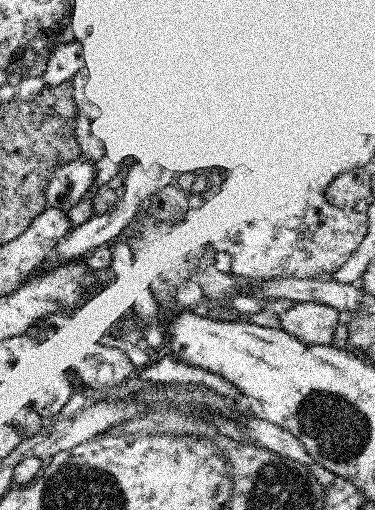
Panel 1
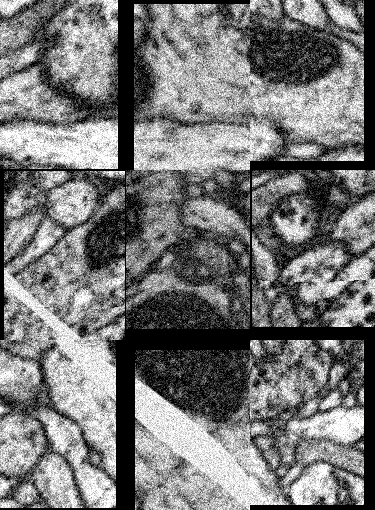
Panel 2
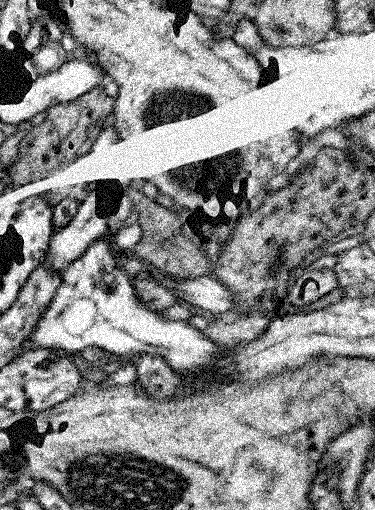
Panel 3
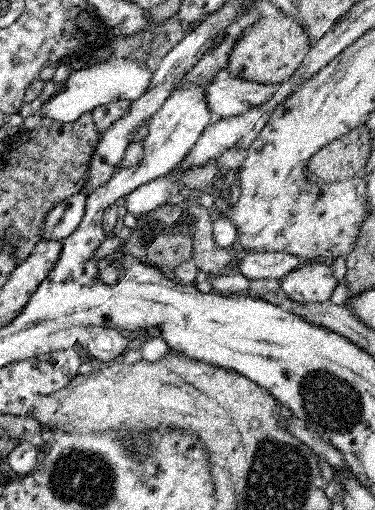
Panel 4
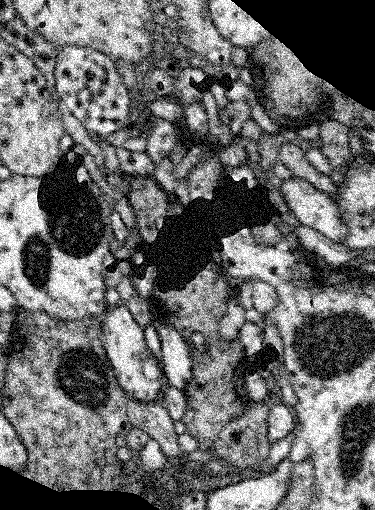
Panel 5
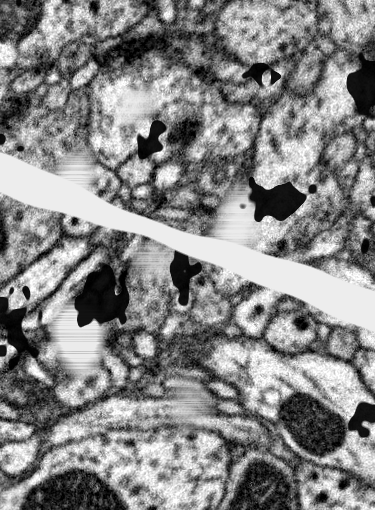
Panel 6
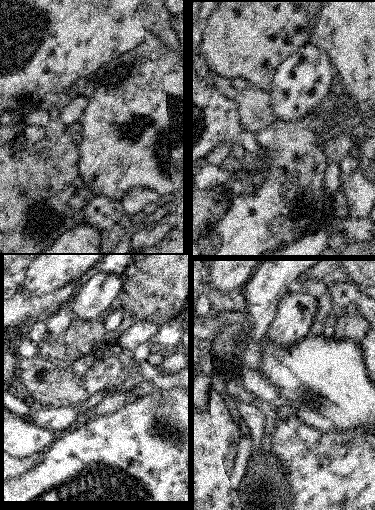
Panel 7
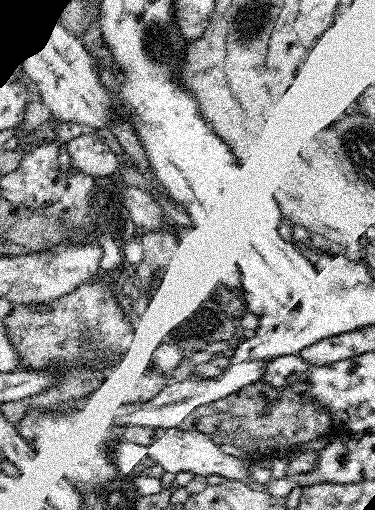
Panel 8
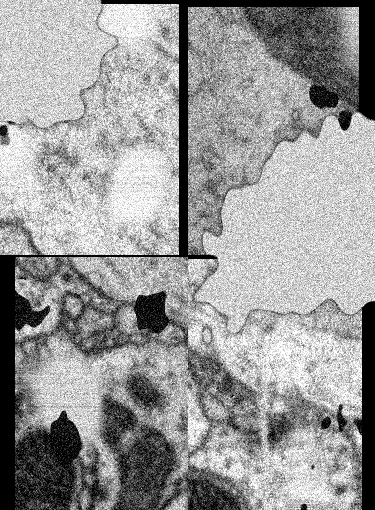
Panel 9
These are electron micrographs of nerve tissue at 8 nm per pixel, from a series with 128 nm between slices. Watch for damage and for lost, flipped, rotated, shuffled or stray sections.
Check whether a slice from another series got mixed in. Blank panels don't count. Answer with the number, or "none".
9

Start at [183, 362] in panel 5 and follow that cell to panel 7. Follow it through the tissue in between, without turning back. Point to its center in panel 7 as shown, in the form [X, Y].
[95, 298]

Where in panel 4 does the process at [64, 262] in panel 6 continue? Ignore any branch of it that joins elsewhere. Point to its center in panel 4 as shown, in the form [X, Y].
[6, 304]

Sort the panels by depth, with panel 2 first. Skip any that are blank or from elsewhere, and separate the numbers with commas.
2, 3, 8, 4, 1, 6, 7, 5

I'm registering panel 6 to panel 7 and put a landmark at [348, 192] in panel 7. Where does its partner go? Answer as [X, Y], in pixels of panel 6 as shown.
[351, 195]

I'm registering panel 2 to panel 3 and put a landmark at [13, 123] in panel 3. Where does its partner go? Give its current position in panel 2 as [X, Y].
[333, 407]

